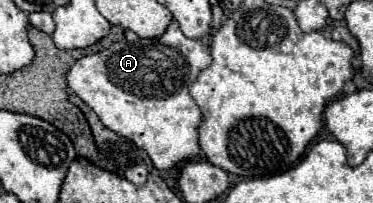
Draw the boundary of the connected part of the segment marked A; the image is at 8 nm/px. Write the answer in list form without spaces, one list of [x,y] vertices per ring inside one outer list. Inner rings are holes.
[[[172,21],[158,39],[112,43],[100,53],[78,59],[68,71],[68,87],[94,109],[108,129],[144,149],[156,169],[168,171],[200,155],[198,127],[202,123],[202,111],[188,89],[190,73],[194,83],[198,73],[210,63],[208,45],[200,39],[184,37],[178,23]]]

